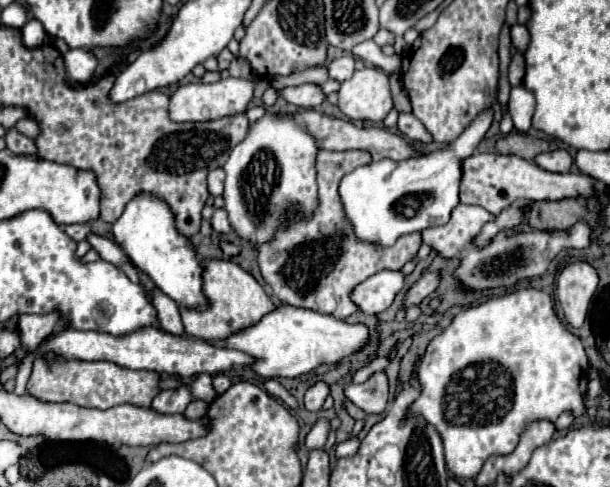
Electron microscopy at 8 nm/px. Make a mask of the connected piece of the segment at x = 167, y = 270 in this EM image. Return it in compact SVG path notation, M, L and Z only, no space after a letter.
M138 194L122 212L122 216L112 224L112 232L116 242L122 246L122 250L128 254L128 258L136 264L136 268L140 268L144 274L148 274L152 278L152 282L164 292L168 294L180 308L206 308L208 300L202 294L202 266L200 260L196 258L196 252L190 246L190 240L180 236L174 228L174 214L168 208L168 204L164 200L158 200L150 194Z

